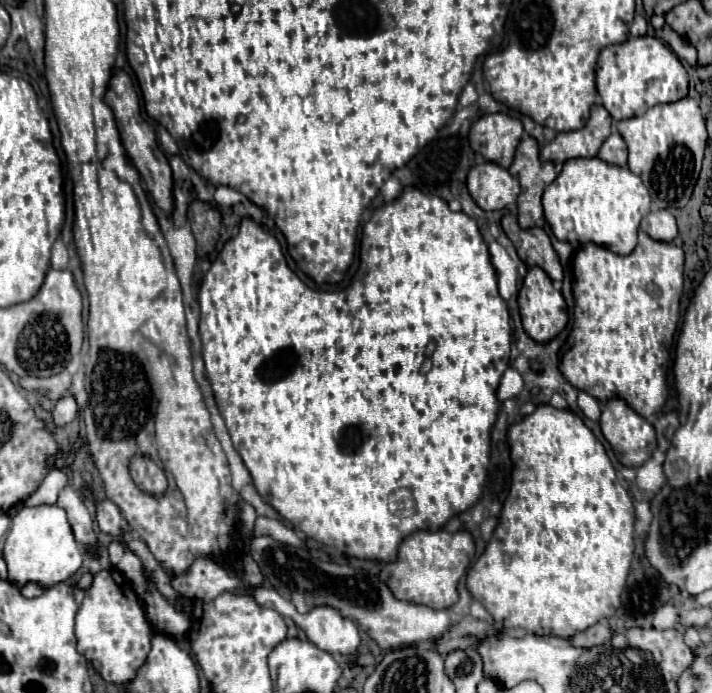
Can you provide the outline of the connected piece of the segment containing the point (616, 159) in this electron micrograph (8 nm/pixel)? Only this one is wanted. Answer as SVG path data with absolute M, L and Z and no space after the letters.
M612 132L604 140L604 144L598 152L598 158L602 158L604 162L610 162L614 166L626 166L626 156L628 156L628 150L626 150L626 144L618 132Z

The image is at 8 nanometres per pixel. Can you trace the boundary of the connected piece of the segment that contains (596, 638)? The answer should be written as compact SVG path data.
M598 622L584 632L576 632L572 638L568 638L568 644L576 648L592 648L608 642L610 636L612 636L612 630L606 626L606 622Z

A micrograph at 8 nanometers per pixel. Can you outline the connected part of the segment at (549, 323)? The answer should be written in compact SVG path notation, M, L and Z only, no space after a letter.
M540 268L528 270L518 292L518 308L526 334L536 342L552 340L568 322L562 294Z

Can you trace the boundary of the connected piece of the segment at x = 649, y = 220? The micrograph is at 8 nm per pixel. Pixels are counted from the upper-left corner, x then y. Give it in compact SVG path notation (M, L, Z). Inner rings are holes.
M668 210L650 212L648 216L642 218L640 228L646 230L646 234L650 238L660 240L660 242L672 242L676 238L676 234L678 234L676 220L674 220L674 216Z

